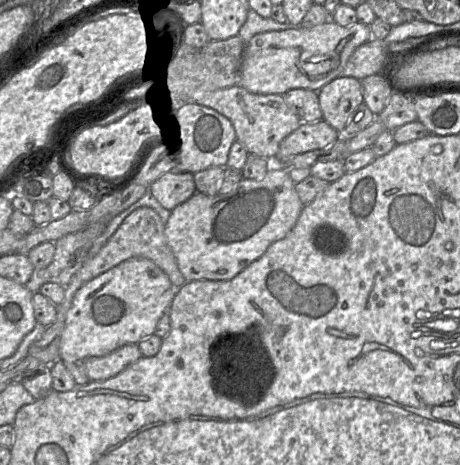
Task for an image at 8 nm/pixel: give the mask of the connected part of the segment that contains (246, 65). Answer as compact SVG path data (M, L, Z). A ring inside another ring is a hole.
M332 20L312 28L294 27L256 34L245 44L239 85L255 94L284 95L291 89L318 92L323 86L340 77L356 48L370 39L370 25L357 22L341 26Z

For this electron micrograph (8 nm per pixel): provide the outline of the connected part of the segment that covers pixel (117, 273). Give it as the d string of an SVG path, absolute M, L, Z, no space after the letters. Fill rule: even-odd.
M142 257L130 258L98 275L85 283L74 295L61 334L58 360L75 361L89 357L102 357L124 345L138 344L147 339L154 334L163 314L168 312L176 290L160 267L152 260Z

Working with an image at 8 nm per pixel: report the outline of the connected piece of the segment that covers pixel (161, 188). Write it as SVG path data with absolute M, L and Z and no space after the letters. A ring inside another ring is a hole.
M168 172L155 180L148 191L162 207L171 211L196 192L194 176L190 172Z

